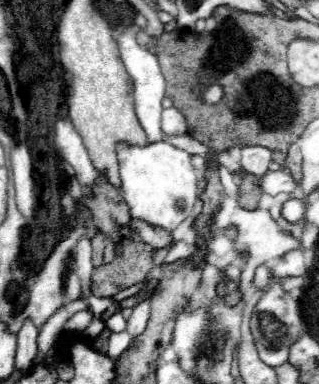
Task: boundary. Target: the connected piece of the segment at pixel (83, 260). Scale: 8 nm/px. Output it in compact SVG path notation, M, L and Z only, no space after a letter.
M81 237L79 243L77 243L75 269L77 269L77 275L81 279L81 293L83 293L83 297L87 297L91 293L91 273L93 273L93 265L91 265L91 241L87 237Z

